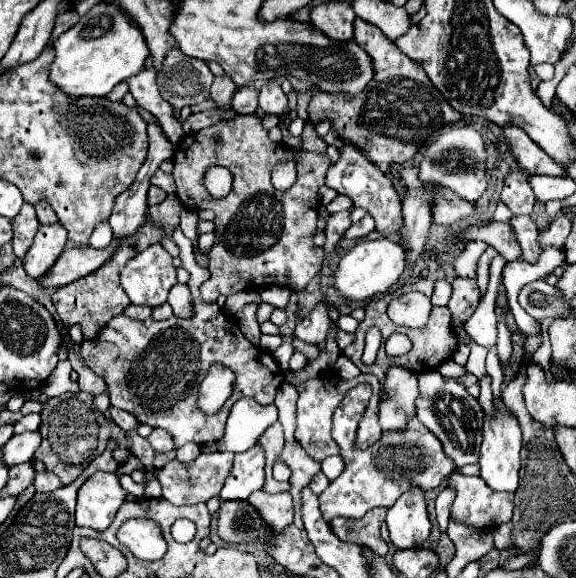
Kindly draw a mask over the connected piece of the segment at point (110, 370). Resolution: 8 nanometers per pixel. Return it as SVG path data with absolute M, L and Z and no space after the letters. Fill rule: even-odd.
M180 227L172 233L174 243L180 247L182 267L190 273L190 289L194 317L178 319L170 317L166 321L144 319L136 321L126 315L114 317L94 341L82 341L84 363L98 373L110 391L110 405L132 413L140 423L150 427L160 427L168 431L174 439L176 449L184 443L212 443L220 441L224 435L224 425L230 407L242 397L254 397L260 405L274 403L278 387L284 383L284 375L276 375L278 369L264 365L260 351L244 337L240 327L232 317L224 313L218 315L218 303L206 303L200 296L200 285L210 277L208 269L202 269L194 261L194 243L184 237ZM220 363L234 373L234 391L216 415L206 415L198 409L198 387L206 377L208 369Z

